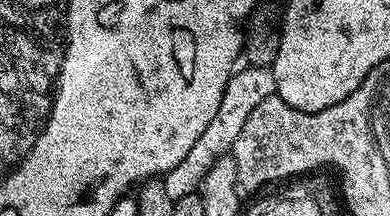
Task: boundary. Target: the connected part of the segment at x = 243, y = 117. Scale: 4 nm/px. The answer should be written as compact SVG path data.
M244 66L237 69L230 76L228 86L225 87L221 96L220 107L216 110L216 115L208 124L204 133L196 140L196 145L192 146L184 160L178 163L162 178L168 196L173 200L187 197L188 194L198 192L202 185L203 178L208 170L219 160L227 155L234 147L236 138L240 136L244 124L248 120L249 114L256 106L260 105L265 98L276 94L275 76L273 69Z

